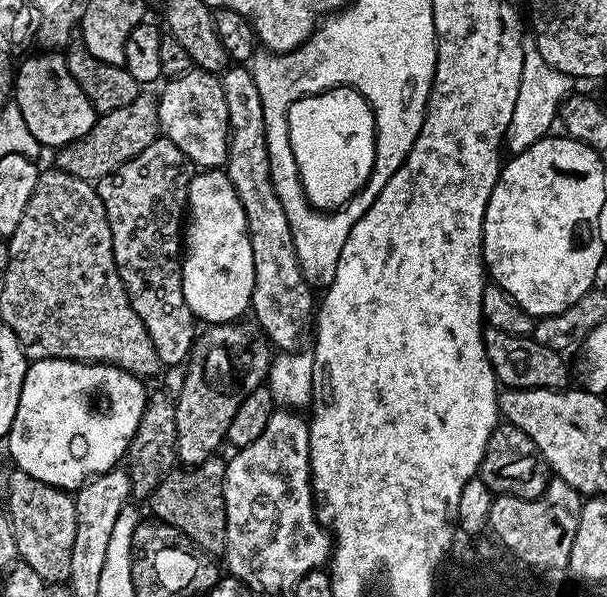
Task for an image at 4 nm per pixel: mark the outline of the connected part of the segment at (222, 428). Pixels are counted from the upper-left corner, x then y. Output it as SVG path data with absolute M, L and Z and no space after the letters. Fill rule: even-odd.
M230 322L228 324L210 324L198 335L193 351L189 354L187 367L184 369L184 380L182 382L181 391L175 396L175 434L177 435L177 458L182 465L192 466L207 462L218 451L220 444L226 443L225 435L227 434L227 426L231 426L231 418L235 418L235 410L239 410L239 402L243 402L243 398L247 398L247 394L251 394L251 390L262 387L266 383L266 376L269 372L271 359L271 345L264 335L252 323L246 322Z

